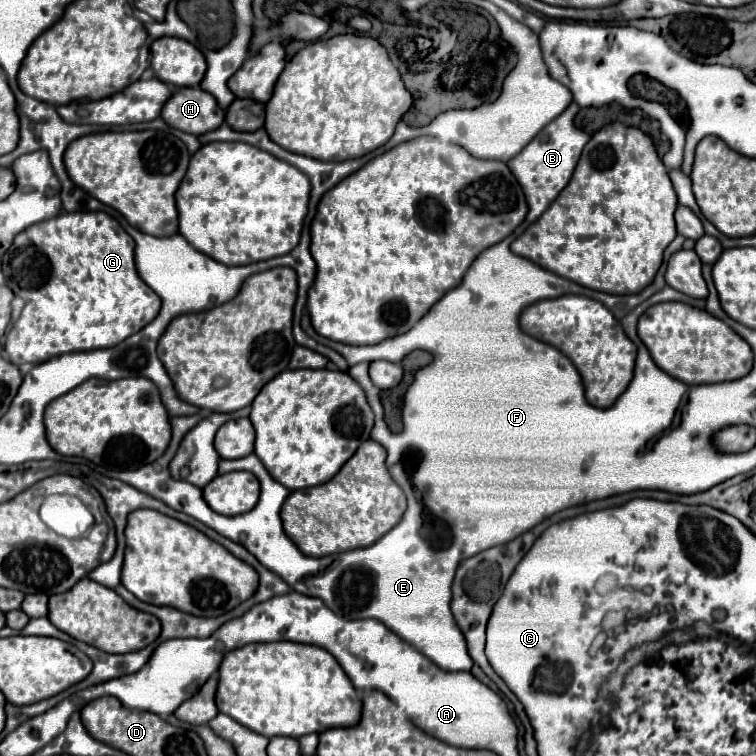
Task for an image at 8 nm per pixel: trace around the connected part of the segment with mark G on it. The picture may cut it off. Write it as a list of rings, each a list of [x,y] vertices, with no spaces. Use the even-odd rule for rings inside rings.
[[[62,212],[62,214],[54,216],[52,220],[44,220],[40,224],[32,224],[30,228],[26,228],[24,232],[20,232],[14,238],[12,248],[8,248],[8,252],[4,254],[4,258],[2,258],[2,272],[6,276],[8,288],[26,302],[24,308],[22,308],[20,318],[14,322],[12,330],[6,336],[6,342],[4,342],[4,350],[6,350],[8,358],[10,358],[10,362],[16,364],[16,366],[24,364],[24,362],[40,364],[40,362],[44,362],[44,360],[48,360],[52,356],[66,354],[66,352],[80,352],[80,350],[96,350],[96,348],[116,346],[118,342],[126,340],[128,336],[132,336],[140,328],[144,328],[150,320],[154,320],[158,310],[160,310],[158,294],[150,286],[146,286],[142,282],[142,278],[138,276],[138,272],[136,272],[136,266],[134,266],[134,240],[124,232],[124,228],[118,224],[118,220],[114,220],[106,212]]]

